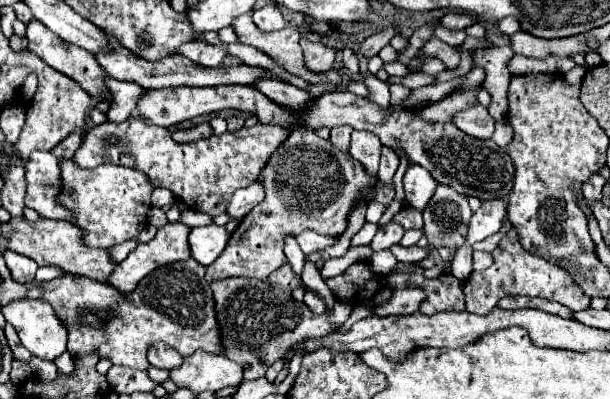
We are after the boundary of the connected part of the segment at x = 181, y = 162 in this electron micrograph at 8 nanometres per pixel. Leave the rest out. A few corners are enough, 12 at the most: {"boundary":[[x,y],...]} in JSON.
{"boundary":[[142,117],[102,123],[72,157],[144,171],[190,209],[226,211],[288,129],[176,143]]}

